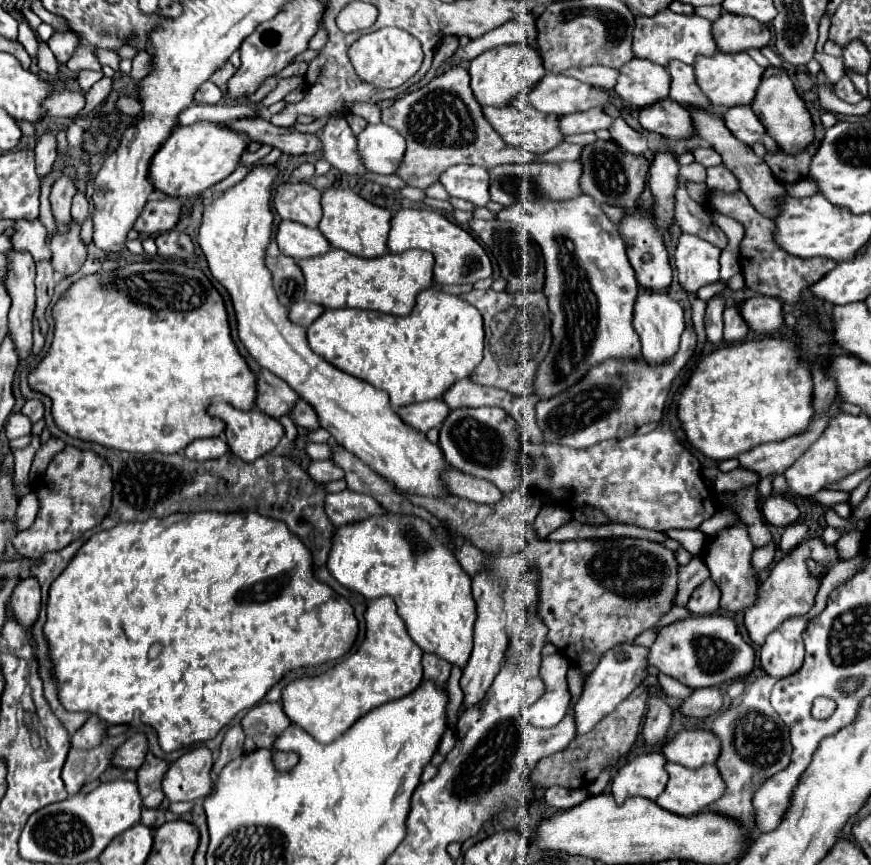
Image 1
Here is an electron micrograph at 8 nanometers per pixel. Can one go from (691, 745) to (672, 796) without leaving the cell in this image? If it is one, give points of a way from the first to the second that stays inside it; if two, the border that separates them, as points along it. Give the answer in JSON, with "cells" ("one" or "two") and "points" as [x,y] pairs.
{"cells":"two","points":[[668,762],[678,763],[679,765],[684,765],[688,768],[693,769],[698,769],[700,766],[706,764],[715,764]]}

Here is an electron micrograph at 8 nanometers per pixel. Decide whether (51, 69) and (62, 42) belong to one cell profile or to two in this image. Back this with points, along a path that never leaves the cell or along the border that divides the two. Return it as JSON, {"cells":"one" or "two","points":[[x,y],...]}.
{"cells":"two","points":[[48,42],[51,51],[53,51],[53,55],[55,55],[56,60],[60,64]]}

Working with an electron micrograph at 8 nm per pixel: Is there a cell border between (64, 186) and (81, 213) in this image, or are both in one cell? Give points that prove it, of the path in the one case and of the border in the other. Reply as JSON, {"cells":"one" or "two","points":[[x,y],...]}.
{"cells":"two","points":[[71,218],[70,210],[72,205],[72,198],[75,196],[75,193],[79,190]]}

